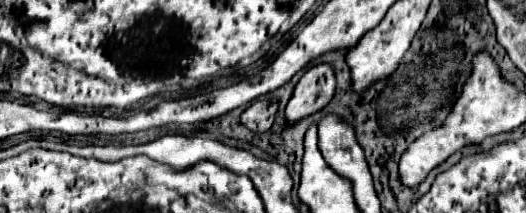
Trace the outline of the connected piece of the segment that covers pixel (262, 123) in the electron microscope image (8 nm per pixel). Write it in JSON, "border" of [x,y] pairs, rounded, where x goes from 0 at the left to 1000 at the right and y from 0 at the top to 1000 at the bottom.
{"border":[[[510,460],[510,469],[490,469],[475,507],[460,526],[460,582],[471,592],[483,620],[506,620],[517,601],[521,554],[529,526],[529,460]]]}

